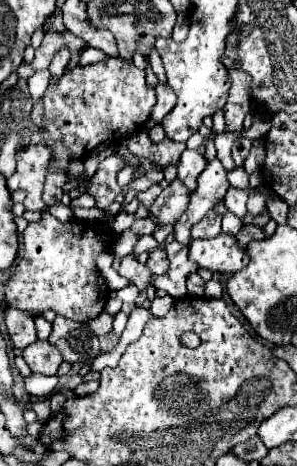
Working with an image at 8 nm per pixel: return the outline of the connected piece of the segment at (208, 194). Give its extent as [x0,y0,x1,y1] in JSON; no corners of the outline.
[173,159,229,245]

